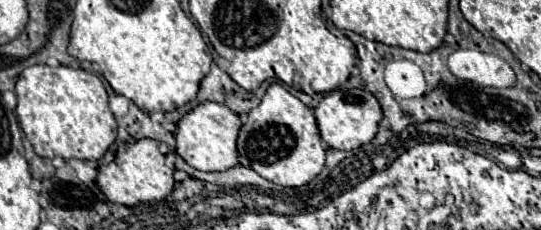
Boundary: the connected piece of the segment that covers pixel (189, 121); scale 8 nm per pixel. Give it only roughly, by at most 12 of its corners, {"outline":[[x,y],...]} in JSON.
{"outline":[[199,103],[177,123],[177,155],[199,171],[237,165],[239,115]]}

